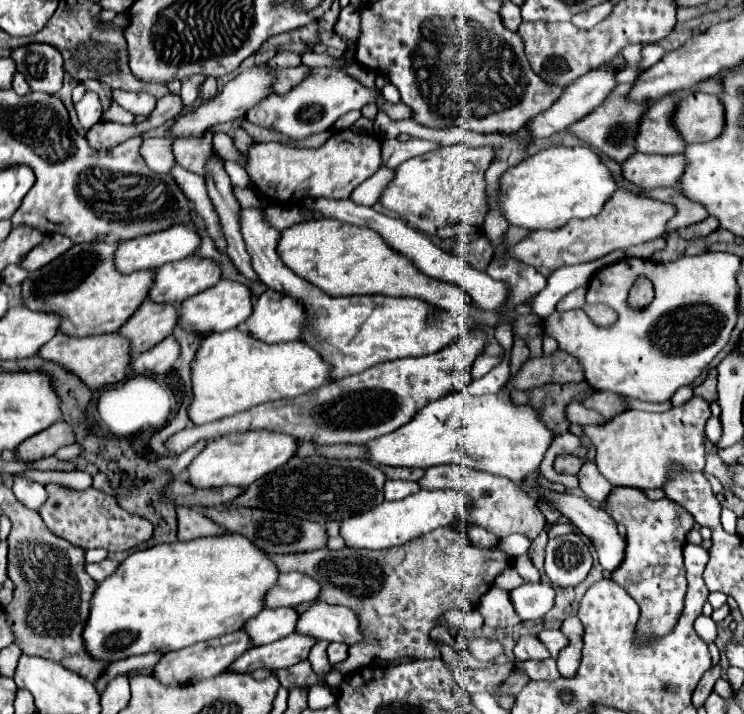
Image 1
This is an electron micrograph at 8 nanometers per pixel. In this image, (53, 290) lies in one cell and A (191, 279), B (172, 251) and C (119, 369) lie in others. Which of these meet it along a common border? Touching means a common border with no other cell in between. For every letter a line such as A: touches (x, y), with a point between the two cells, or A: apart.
A: touches (150, 285)
B: touches (121, 272)
C: touches (85, 336)

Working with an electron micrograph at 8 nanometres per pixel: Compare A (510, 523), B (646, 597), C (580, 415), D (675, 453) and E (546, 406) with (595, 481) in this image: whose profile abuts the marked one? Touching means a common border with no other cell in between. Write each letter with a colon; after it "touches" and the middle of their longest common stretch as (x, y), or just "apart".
A: apart
B: touches (607, 494)
C: apart
D: touches (602, 475)
E: apart

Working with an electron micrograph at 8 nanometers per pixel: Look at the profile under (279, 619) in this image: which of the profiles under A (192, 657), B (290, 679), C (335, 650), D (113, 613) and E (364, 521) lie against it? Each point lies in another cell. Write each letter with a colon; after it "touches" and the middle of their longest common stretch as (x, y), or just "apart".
A: touches (248, 636)
B: apart
C: apart
D: touches (252, 616)
E: apart

